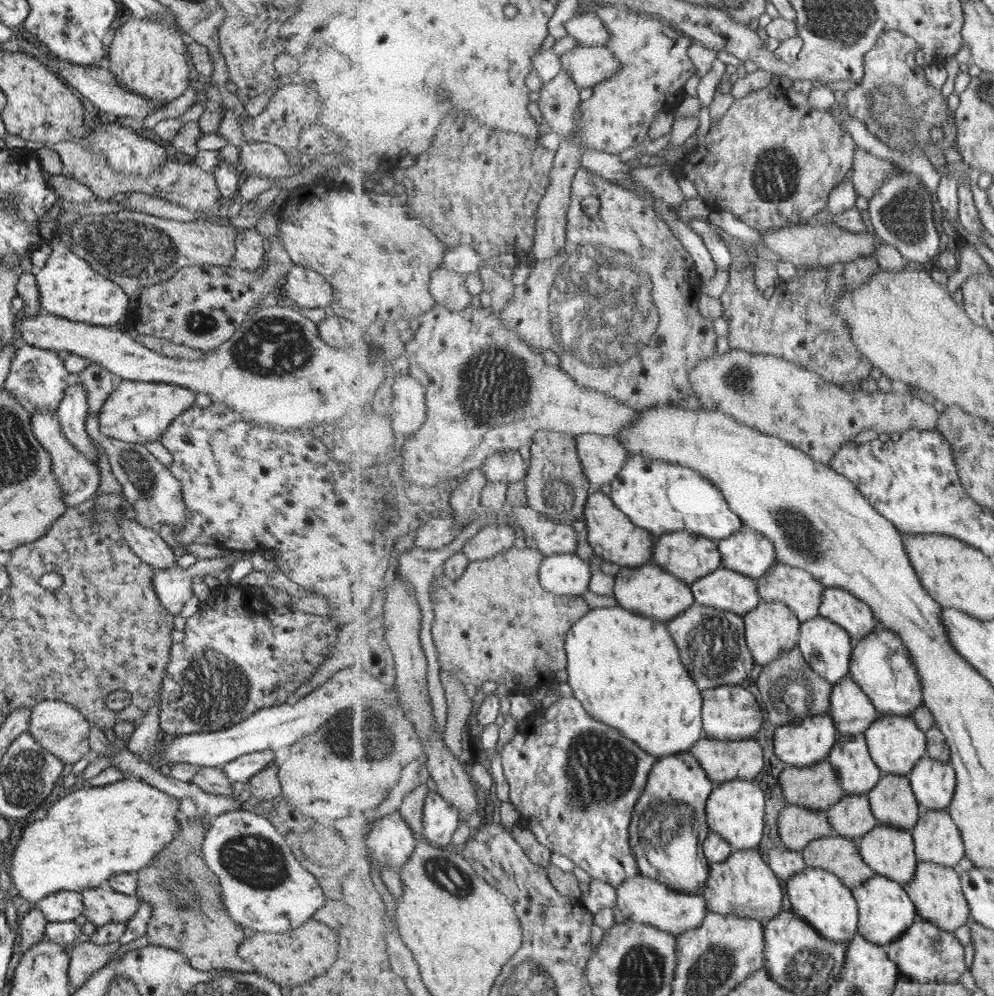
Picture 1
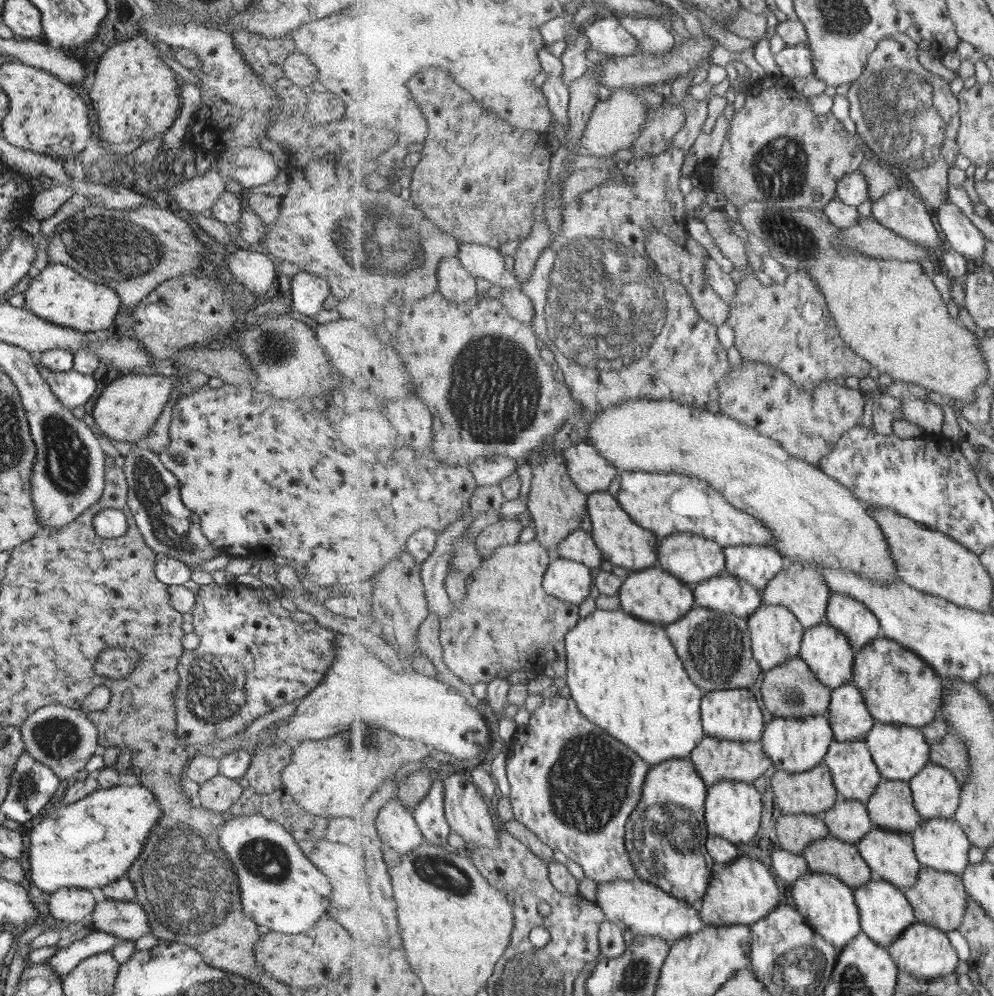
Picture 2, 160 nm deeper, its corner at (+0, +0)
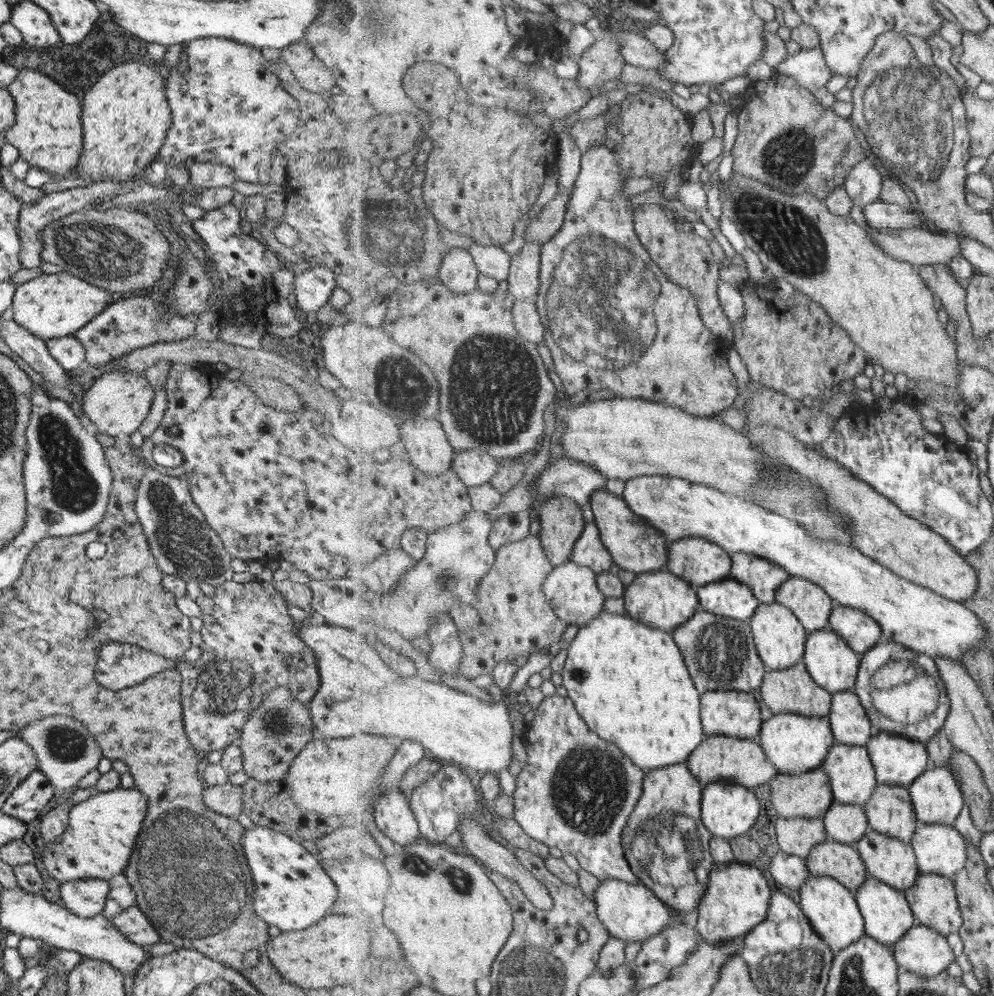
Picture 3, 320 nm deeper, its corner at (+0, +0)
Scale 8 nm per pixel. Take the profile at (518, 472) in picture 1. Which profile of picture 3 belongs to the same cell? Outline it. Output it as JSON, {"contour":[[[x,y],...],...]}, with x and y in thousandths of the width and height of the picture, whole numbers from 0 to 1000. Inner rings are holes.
{"contour":[[[482,451],[458,452],[454,464],[454,471],[472,490],[492,485],[502,469],[502,461]]]}

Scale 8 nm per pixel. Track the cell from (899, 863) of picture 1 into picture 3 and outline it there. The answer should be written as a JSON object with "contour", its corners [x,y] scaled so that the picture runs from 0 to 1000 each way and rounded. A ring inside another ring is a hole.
{"contour":[[[878,830],[862,847],[875,880],[910,895],[926,881],[926,870],[919,848],[902,840],[882,835]]]}

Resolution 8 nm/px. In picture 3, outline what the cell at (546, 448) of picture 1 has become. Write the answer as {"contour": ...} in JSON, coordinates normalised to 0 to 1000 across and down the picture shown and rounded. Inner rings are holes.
{"contour":[[[556,496],[546,503],[542,518],[542,537],[552,562],[557,568],[571,565],[590,529],[584,506],[575,500]]]}

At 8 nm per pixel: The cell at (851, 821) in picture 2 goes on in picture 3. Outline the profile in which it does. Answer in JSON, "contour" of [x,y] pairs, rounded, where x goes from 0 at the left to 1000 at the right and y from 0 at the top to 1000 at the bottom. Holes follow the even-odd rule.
{"contour":[[[840,805],[829,819],[834,842],[859,849],[875,832],[869,808]]]}

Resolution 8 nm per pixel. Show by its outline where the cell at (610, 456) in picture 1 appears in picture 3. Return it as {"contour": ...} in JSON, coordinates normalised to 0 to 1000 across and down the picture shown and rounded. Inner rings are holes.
{"contour":[[[565,458],[543,477],[541,494],[548,501],[555,500],[557,496],[575,500],[584,507],[591,506],[599,493],[609,490],[612,481],[600,470]]]}

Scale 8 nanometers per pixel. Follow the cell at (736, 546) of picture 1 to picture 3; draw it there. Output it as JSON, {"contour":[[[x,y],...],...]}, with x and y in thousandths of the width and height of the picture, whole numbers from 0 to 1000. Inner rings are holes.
{"contour":[[[752,554],[736,557],[735,580],[754,587],[766,606],[781,604],[783,590],[796,577],[786,567]]]}

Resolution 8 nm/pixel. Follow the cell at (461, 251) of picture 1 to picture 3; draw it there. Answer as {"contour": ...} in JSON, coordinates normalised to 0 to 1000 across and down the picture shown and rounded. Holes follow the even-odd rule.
{"contour":[[[476,243],[470,252],[476,257],[480,271],[485,276],[498,280],[500,284],[510,282],[516,258],[513,258],[503,247],[483,246]]]}

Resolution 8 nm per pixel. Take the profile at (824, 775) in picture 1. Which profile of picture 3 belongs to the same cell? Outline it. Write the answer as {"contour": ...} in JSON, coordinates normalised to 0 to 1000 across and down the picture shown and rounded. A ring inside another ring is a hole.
{"contour":[[[826,771],[806,778],[783,778],[775,785],[777,804],[786,820],[828,822],[832,814],[840,806],[834,777]]]}

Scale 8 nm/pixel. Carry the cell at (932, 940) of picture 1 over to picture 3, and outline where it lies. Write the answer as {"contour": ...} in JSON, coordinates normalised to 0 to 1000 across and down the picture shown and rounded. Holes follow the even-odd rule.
{"contour":[[[924,927],[912,935],[898,953],[906,974],[931,982],[945,980],[961,964],[950,937]]]}

